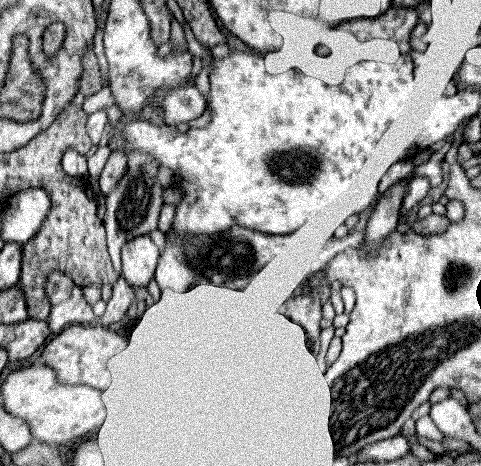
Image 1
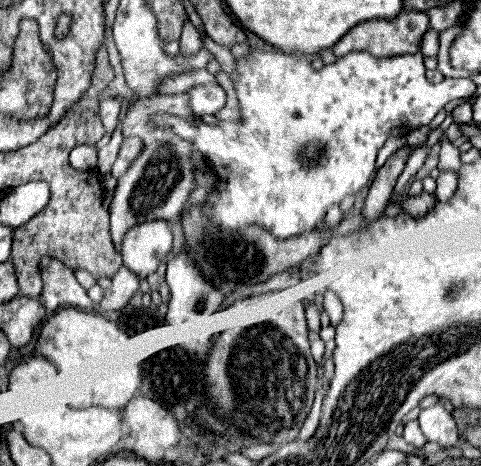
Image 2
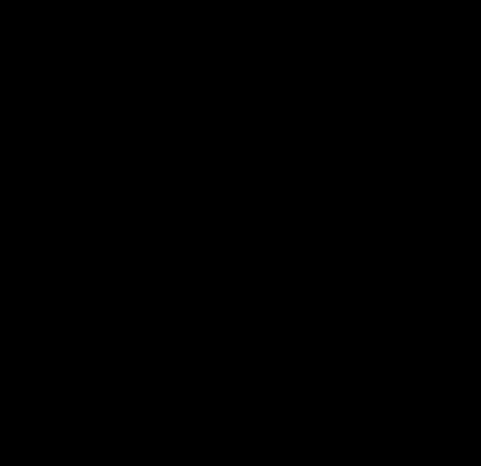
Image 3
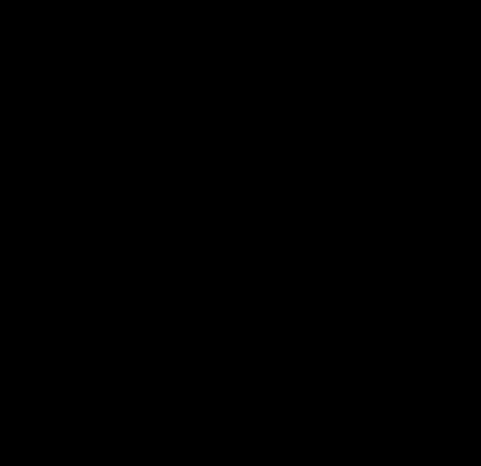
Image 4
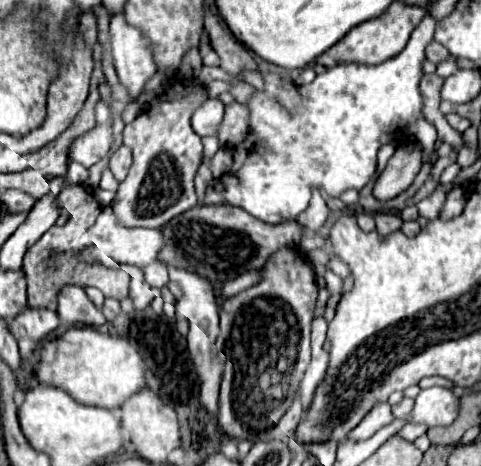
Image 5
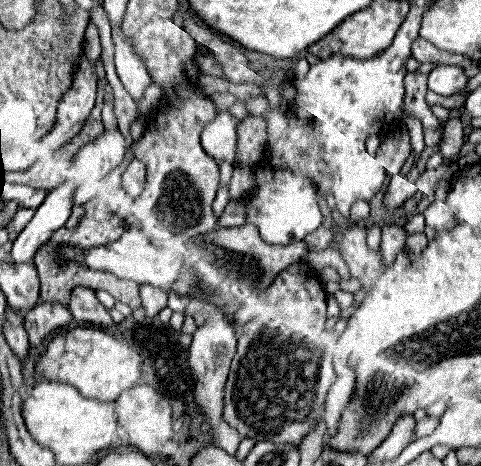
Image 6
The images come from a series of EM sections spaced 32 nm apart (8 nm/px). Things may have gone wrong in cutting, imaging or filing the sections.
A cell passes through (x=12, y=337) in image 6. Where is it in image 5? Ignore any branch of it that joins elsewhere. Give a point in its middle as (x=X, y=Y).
(x=7, y=348)

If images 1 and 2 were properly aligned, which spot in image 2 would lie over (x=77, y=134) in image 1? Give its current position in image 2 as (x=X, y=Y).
(x=88, y=126)

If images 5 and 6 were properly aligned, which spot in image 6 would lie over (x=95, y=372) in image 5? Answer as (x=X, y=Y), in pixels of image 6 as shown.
(x=100, y=369)

